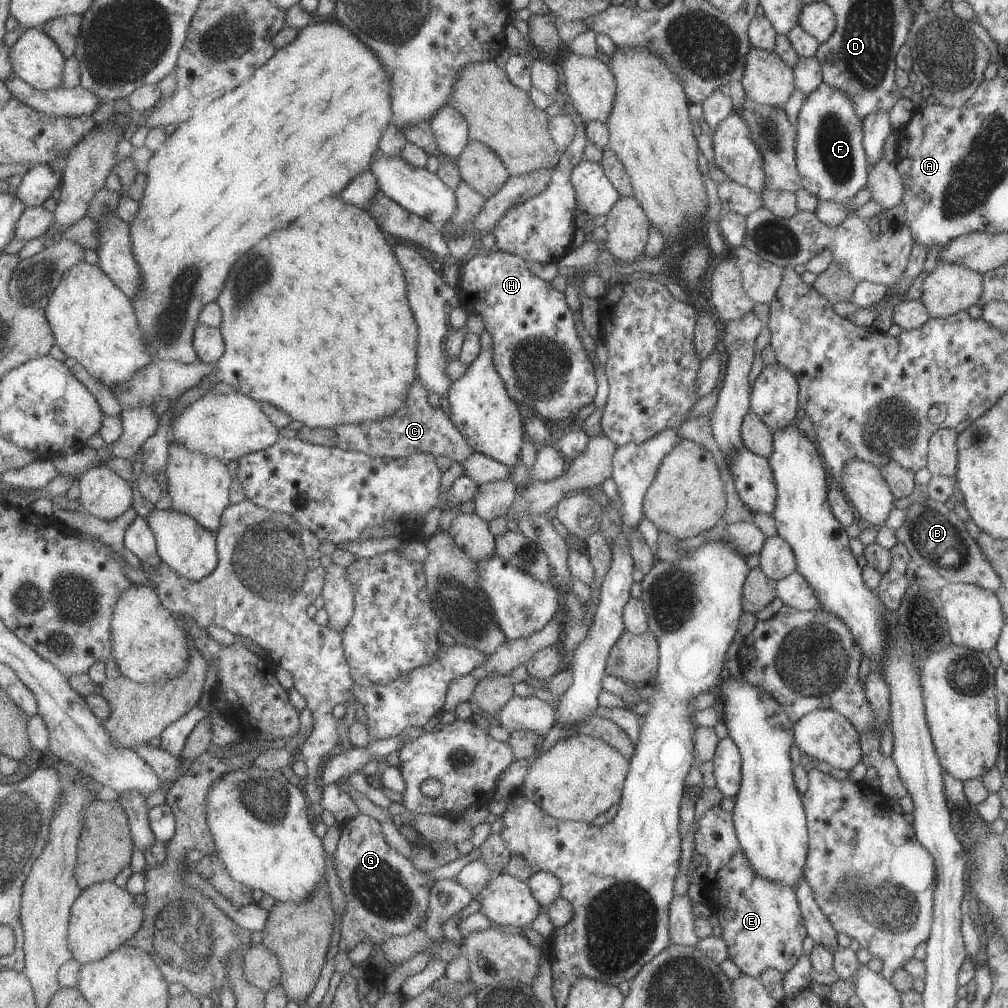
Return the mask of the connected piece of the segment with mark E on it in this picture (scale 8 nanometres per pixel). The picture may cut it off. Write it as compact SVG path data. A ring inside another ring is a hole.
M719 805L709 808L697 820L693 848L706 860L706 873L701 882L703 892L709 902L708 906L715 911L718 924L722 928L721 938L727 945L729 960L739 968L741 974L754 979L757 979L765 969L787 972L802 954L801 942L807 935L794 888L763 878L752 871L737 842L732 813L722 810Z

